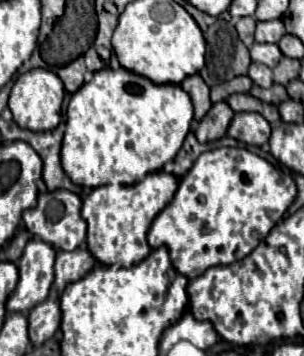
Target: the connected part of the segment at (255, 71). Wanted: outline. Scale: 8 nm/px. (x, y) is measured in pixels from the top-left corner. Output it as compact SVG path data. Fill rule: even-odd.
M256 61L250 65L248 75L250 75L250 79L252 79L256 85L260 85L260 87L270 87L270 85L274 83L274 81L272 81L272 69L266 67L266 65L262 65L262 63L256 63Z

